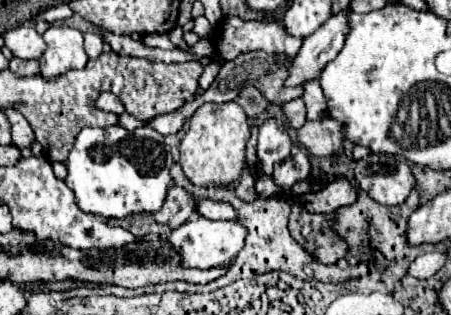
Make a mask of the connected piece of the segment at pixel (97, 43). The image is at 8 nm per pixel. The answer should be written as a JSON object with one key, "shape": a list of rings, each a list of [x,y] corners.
{"shape":[[[84,34],[84,48],[88,58],[98,58],[102,54],[102,38],[96,34]]]}

